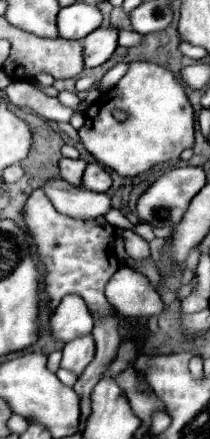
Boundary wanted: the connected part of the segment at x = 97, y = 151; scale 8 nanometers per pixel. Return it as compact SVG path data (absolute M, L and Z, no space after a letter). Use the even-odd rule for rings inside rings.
M130 64L126 76L106 94L100 94L88 110L84 110L84 126L78 130L82 144L86 150L106 168L116 170L120 176L136 176L140 172L150 170L156 164L174 162L180 158L180 152L194 146L194 110L188 102L188 96L184 92L184 86L178 82L178 78L168 72L166 68L160 68L156 64ZM120 108L130 114L126 122L118 122L112 116L112 110Z

